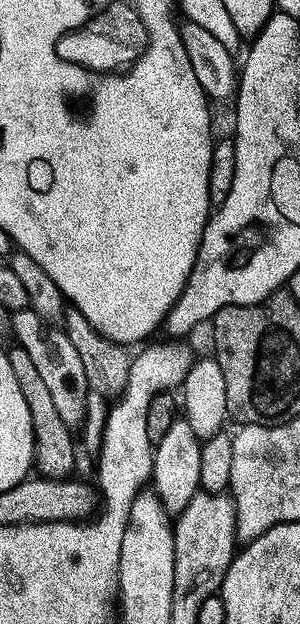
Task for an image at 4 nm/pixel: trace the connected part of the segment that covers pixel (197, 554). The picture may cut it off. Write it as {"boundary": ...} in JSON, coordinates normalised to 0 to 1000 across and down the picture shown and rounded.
{"boundary":[[[660,790],[633,801],[620,817],[587,825],[577,845],[577,904],[657,913],[683,933],[703,933],[723,947],[750,928],[757,910],[783,893],[783,851],[790,821],[760,796],[720,790]]]}

